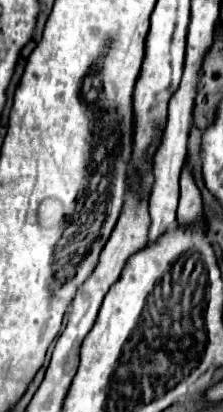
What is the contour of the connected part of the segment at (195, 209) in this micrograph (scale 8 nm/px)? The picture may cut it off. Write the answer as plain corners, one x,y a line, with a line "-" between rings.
187,162
183,164
179,186
181,186
181,198
179,198
177,222
191,224
203,216
203,204
201,204
201,190
197,188
193,172

